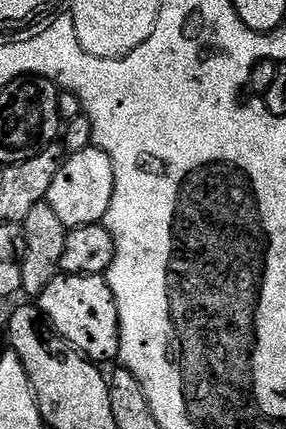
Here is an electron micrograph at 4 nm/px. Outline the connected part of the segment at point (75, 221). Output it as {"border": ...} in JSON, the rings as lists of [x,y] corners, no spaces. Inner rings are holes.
{"border":[[[91,145],[83,152],[69,154],[62,161],[59,176],[55,176],[55,181],[51,183],[47,201],[51,208],[55,208],[55,216],[59,216],[67,228],[96,226],[105,221],[114,188],[115,172],[107,152]]]}

